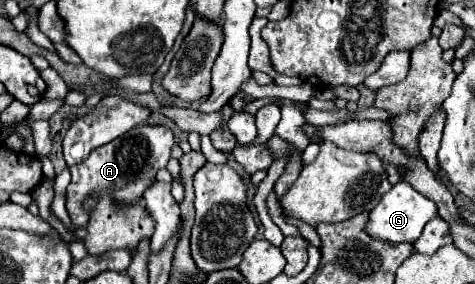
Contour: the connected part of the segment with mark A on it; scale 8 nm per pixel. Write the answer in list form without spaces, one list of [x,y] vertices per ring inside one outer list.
[[[138,125],[126,135],[114,139],[108,145],[102,145],[90,153],[88,159],[70,167],[72,181],[68,185],[66,209],[70,213],[70,221],[74,227],[86,227],[92,211],[96,209],[96,201],[102,195],[114,197],[116,203],[132,205],[142,201],[144,189],[154,181],[156,171],[166,167],[170,159],[170,149],[174,145],[174,135],[168,127],[162,125]]]

